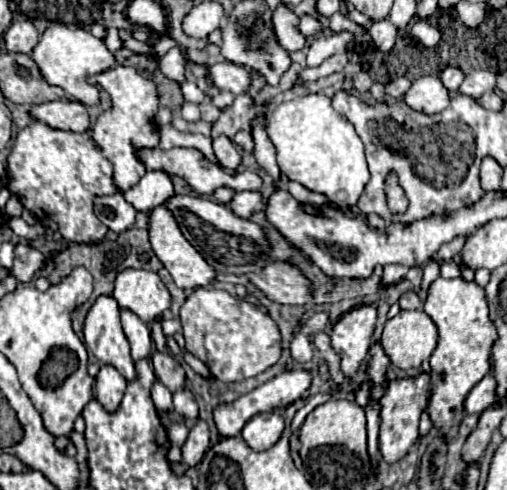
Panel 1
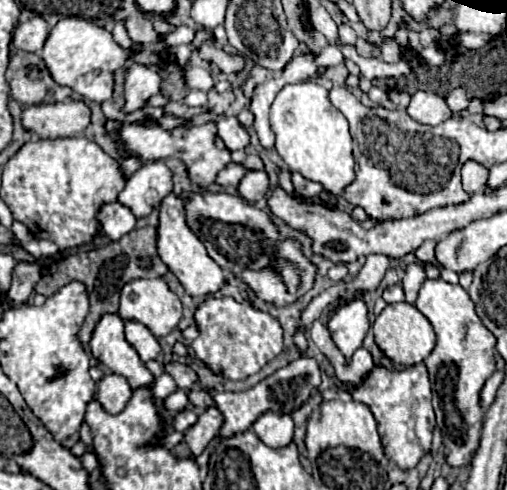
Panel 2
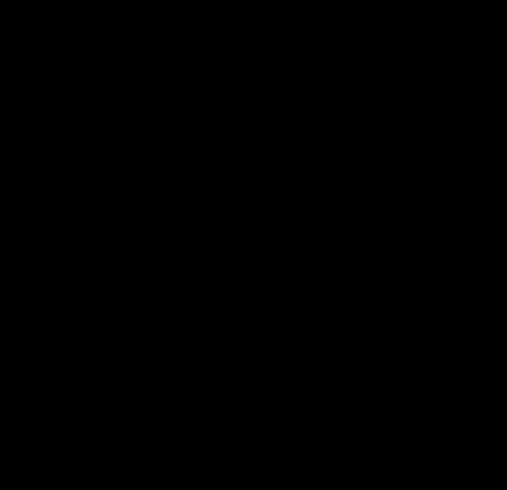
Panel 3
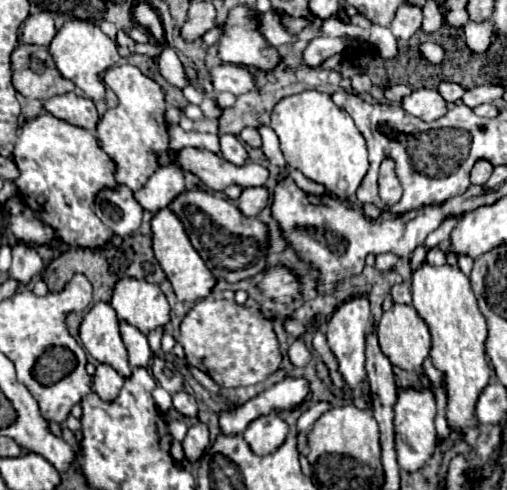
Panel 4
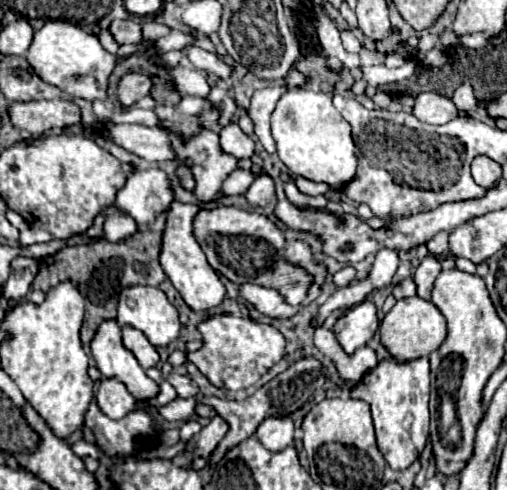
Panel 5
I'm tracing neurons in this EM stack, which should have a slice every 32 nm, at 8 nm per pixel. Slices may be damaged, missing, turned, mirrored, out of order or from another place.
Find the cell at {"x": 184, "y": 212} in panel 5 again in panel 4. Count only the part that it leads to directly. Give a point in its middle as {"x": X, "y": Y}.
{"x": 186, "y": 271}

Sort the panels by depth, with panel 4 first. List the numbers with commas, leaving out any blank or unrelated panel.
4, 1, 2, 5

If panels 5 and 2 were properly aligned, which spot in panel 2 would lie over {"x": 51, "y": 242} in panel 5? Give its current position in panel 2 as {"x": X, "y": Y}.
{"x": 54, "y": 250}

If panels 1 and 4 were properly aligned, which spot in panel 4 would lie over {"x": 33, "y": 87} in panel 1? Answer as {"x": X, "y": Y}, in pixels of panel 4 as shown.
{"x": 45, "y": 81}

